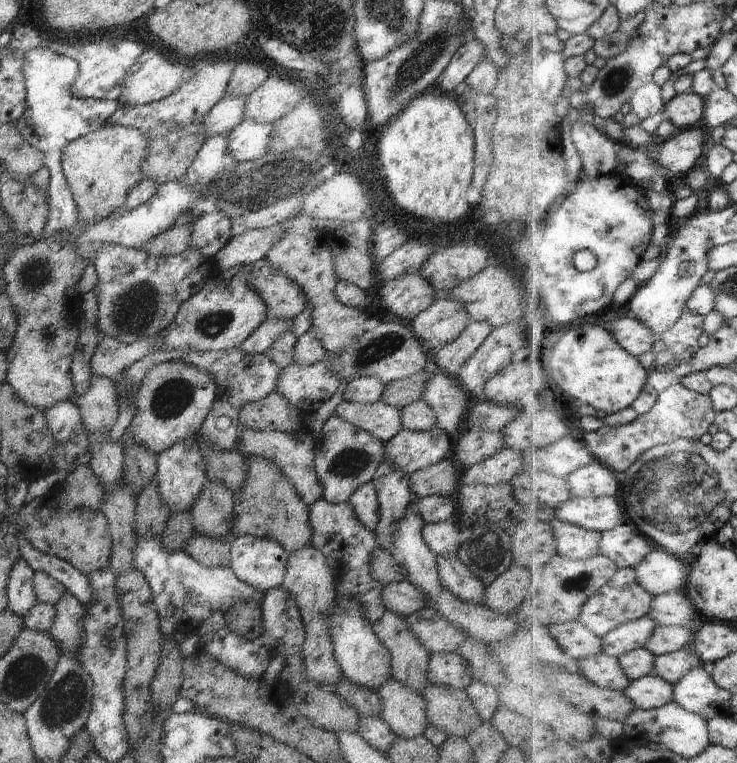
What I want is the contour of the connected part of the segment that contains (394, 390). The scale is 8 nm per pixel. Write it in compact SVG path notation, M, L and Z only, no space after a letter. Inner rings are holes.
M428 361L424 370L411 377L386 384L381 401L402 410L406 405L420 400L424 385L430 375L445 373L434 361Z

